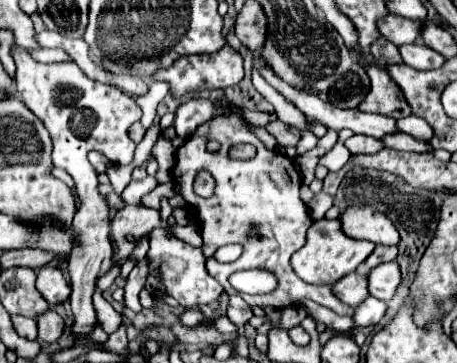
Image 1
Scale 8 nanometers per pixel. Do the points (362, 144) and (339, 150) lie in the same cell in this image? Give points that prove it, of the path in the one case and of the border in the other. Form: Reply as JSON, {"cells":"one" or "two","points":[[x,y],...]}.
{"cells":"two","points":[[353,155],[349,151],[349,149],[345,147],[345,141],[353,137],[353,135],[355,134]]}

